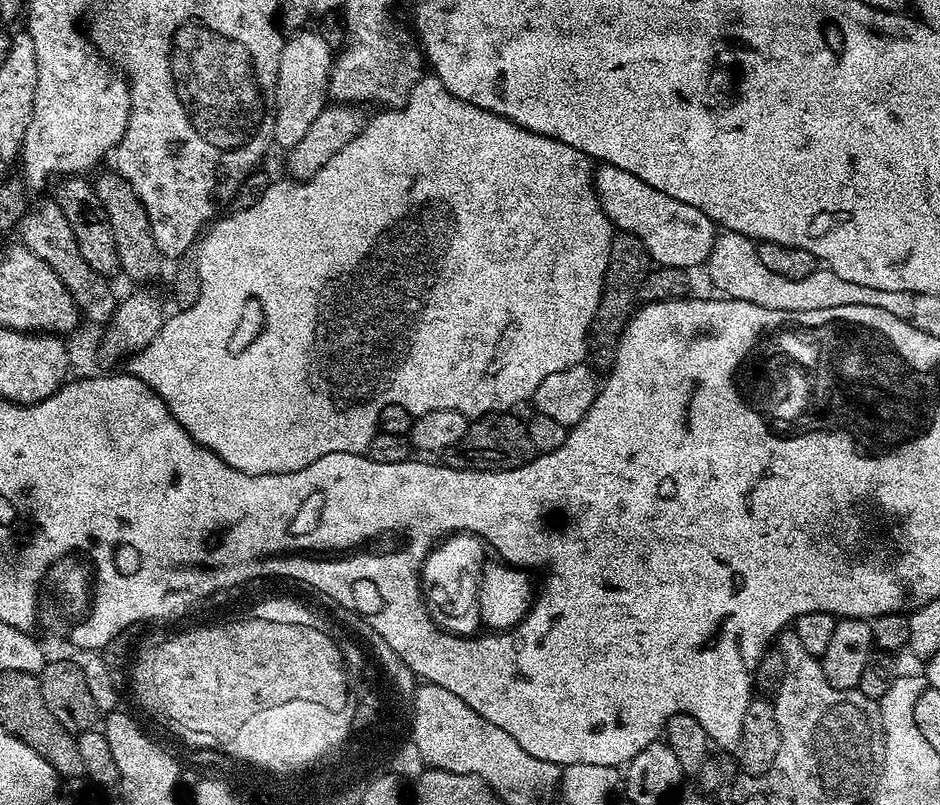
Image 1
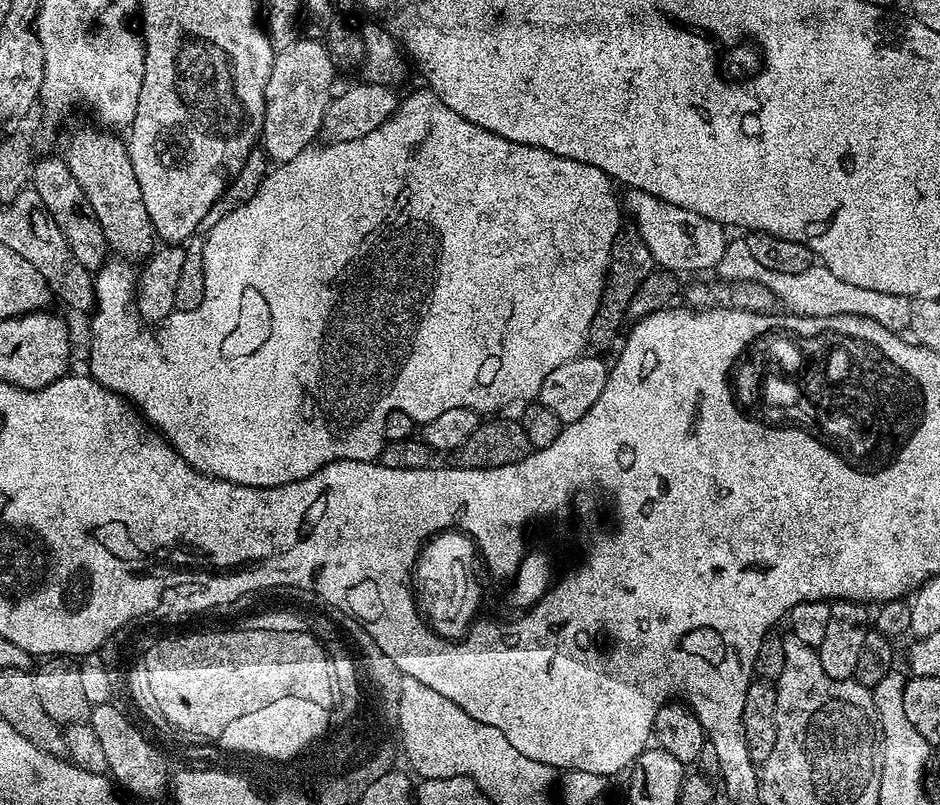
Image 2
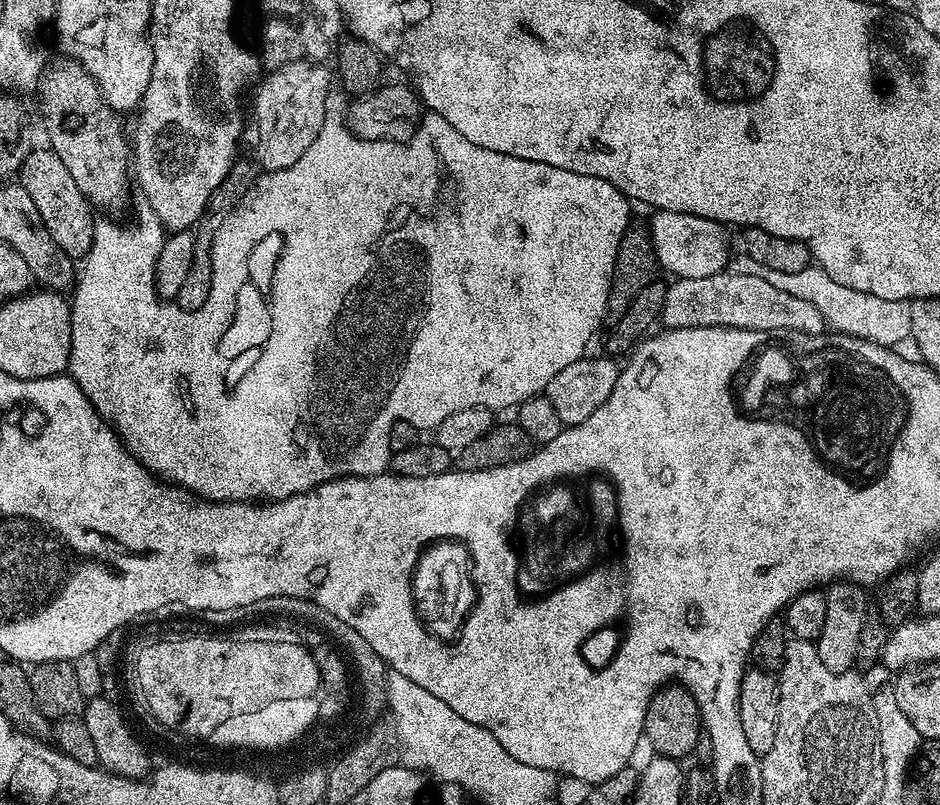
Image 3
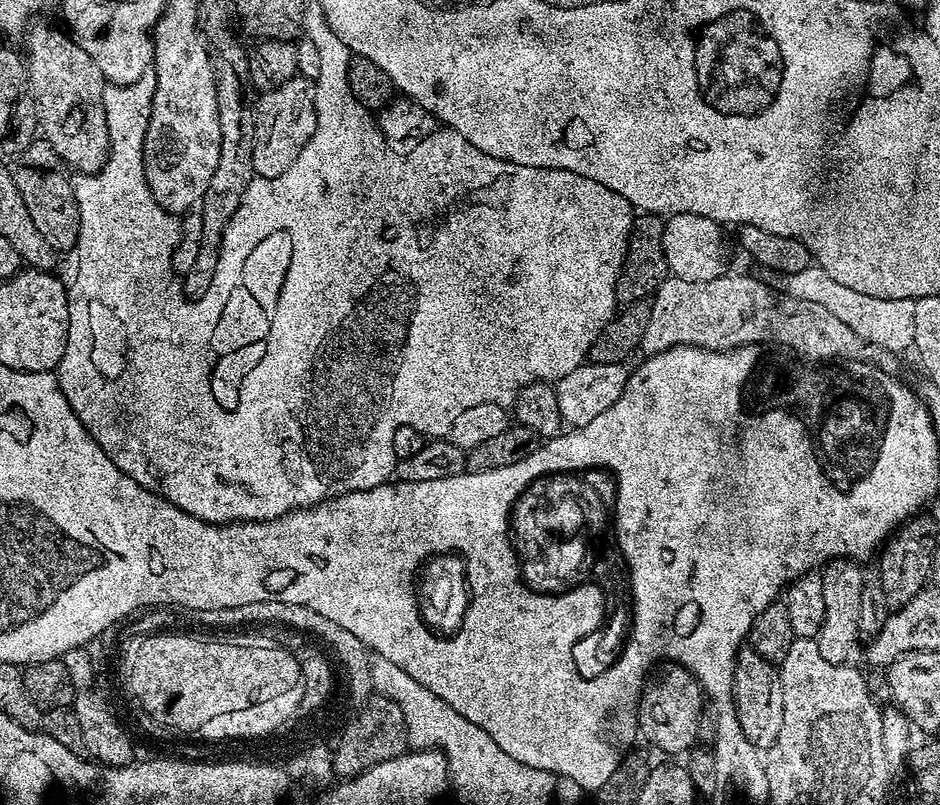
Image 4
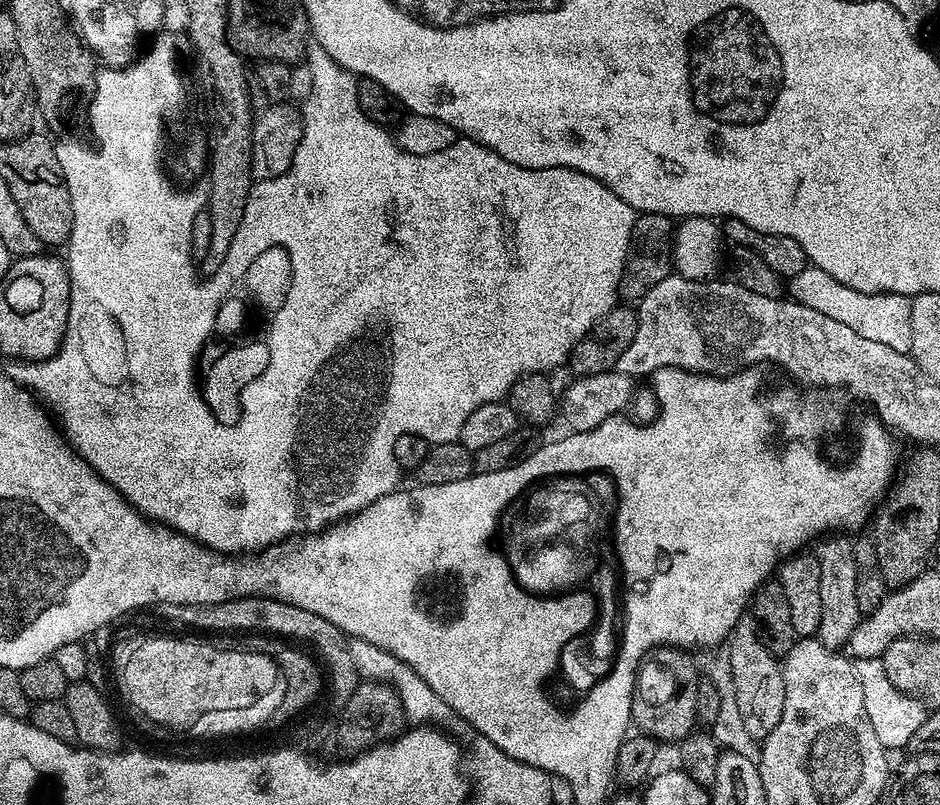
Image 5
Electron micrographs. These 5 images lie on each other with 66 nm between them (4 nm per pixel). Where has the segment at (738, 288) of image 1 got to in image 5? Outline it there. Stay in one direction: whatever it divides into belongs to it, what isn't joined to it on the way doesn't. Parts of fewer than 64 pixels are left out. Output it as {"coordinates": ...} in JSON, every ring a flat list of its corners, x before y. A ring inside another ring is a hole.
{"coordinates":[[811,266,804,268,802,274,791,277,790,284,792,284,791,297,800,304,810,306,810,310,818,310,818,314,826,314,826,318,834,318,834,322,850,326,850,330,862,334,862,338,870,338,874,342,882,342,882,346,890,346,890,350,911,353,912,302,909,297,889,292,850,290,850,286,838,282,838,278,830,278,826,270]]}

